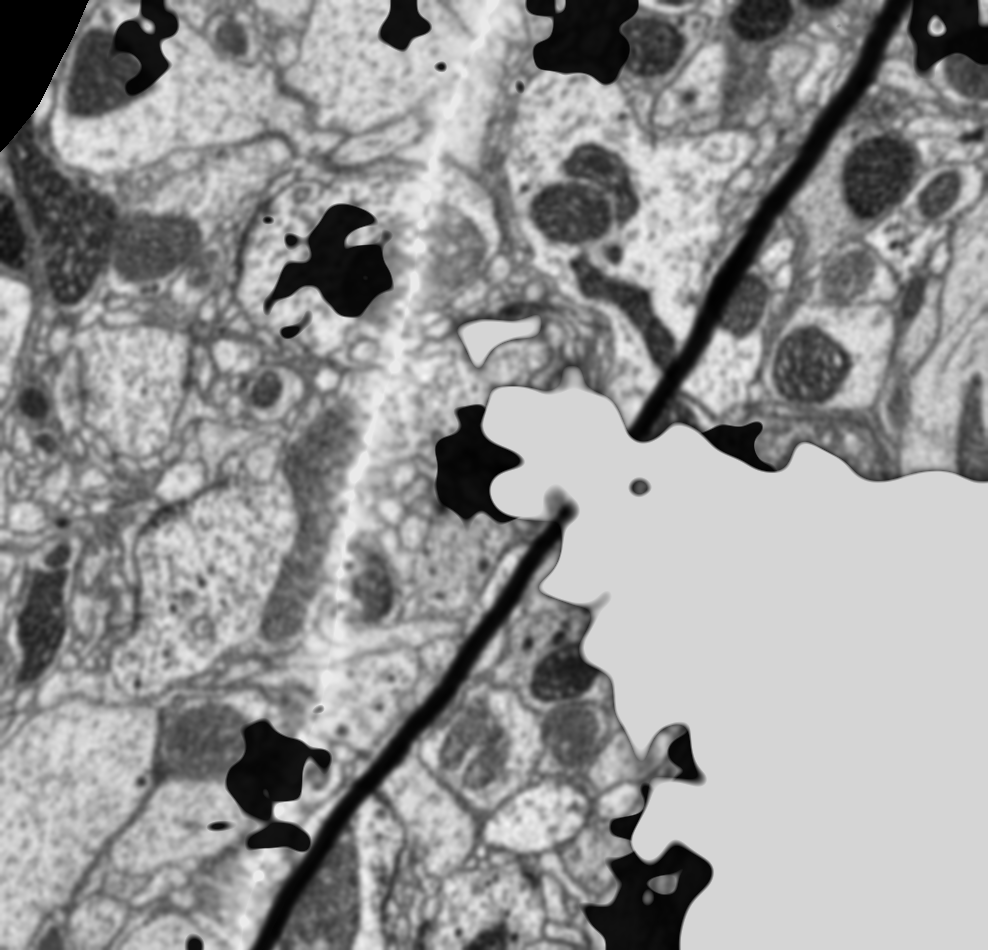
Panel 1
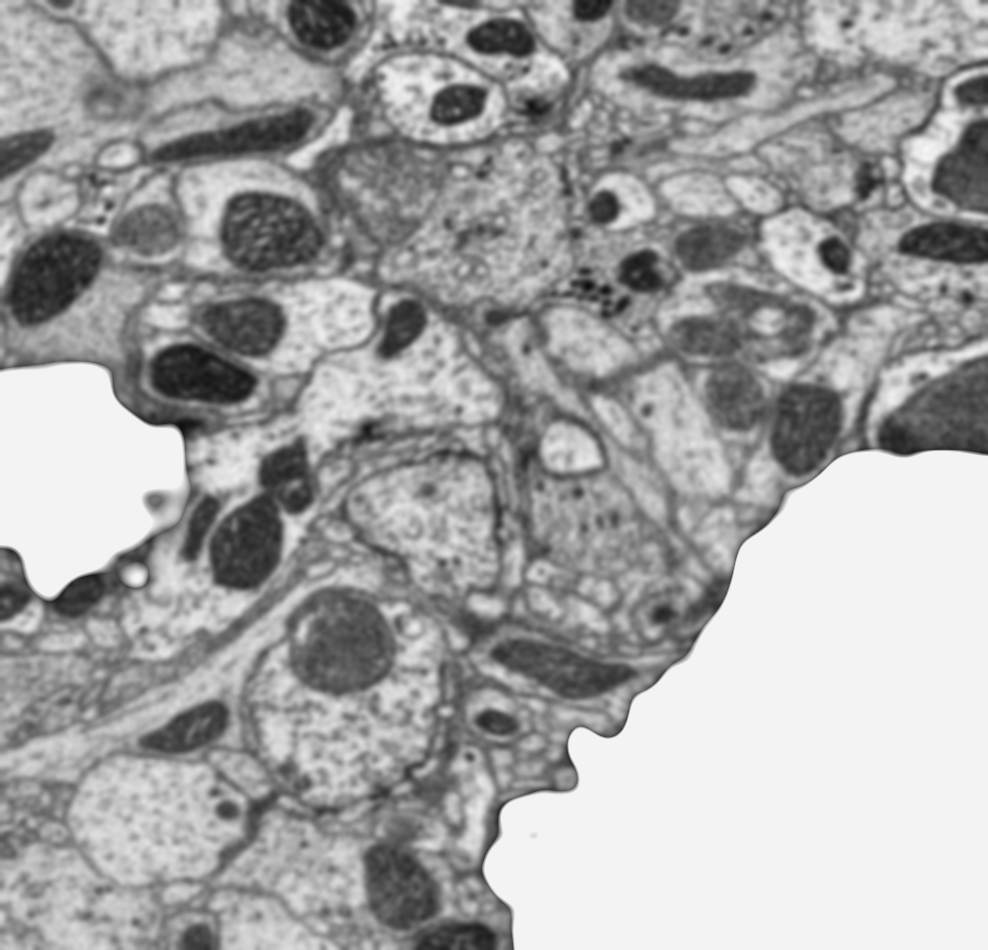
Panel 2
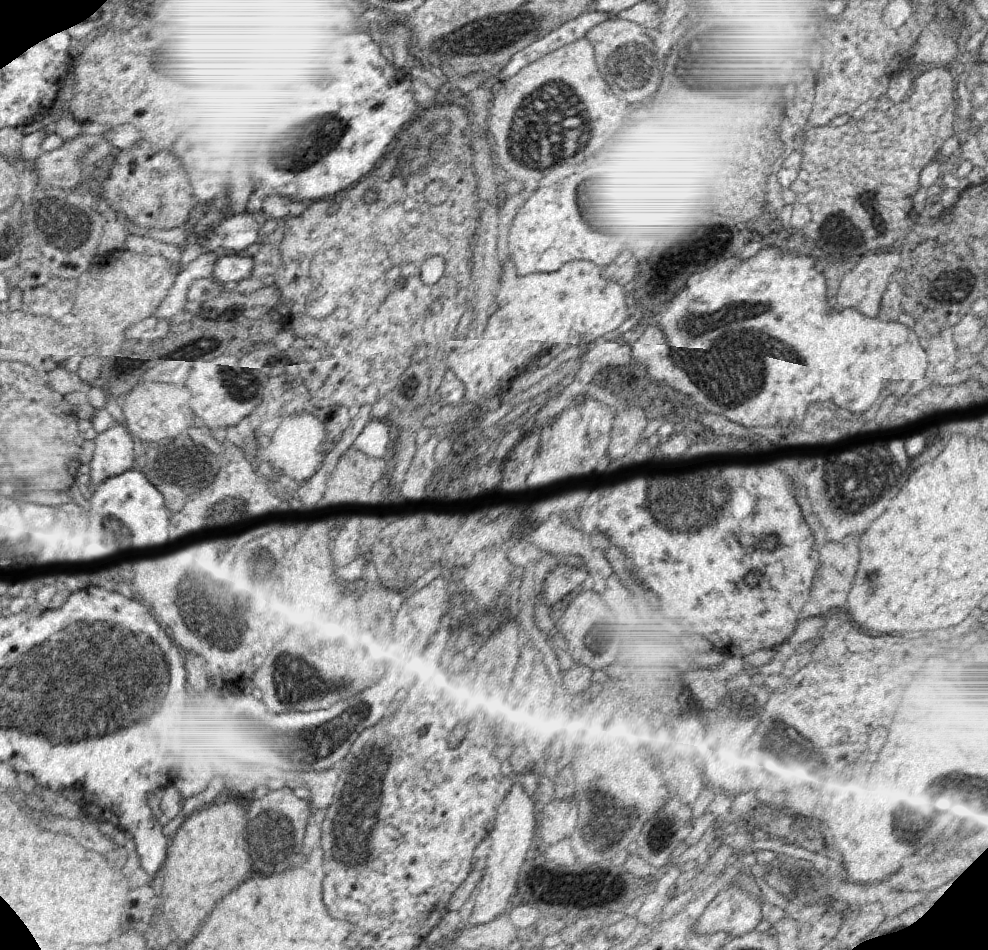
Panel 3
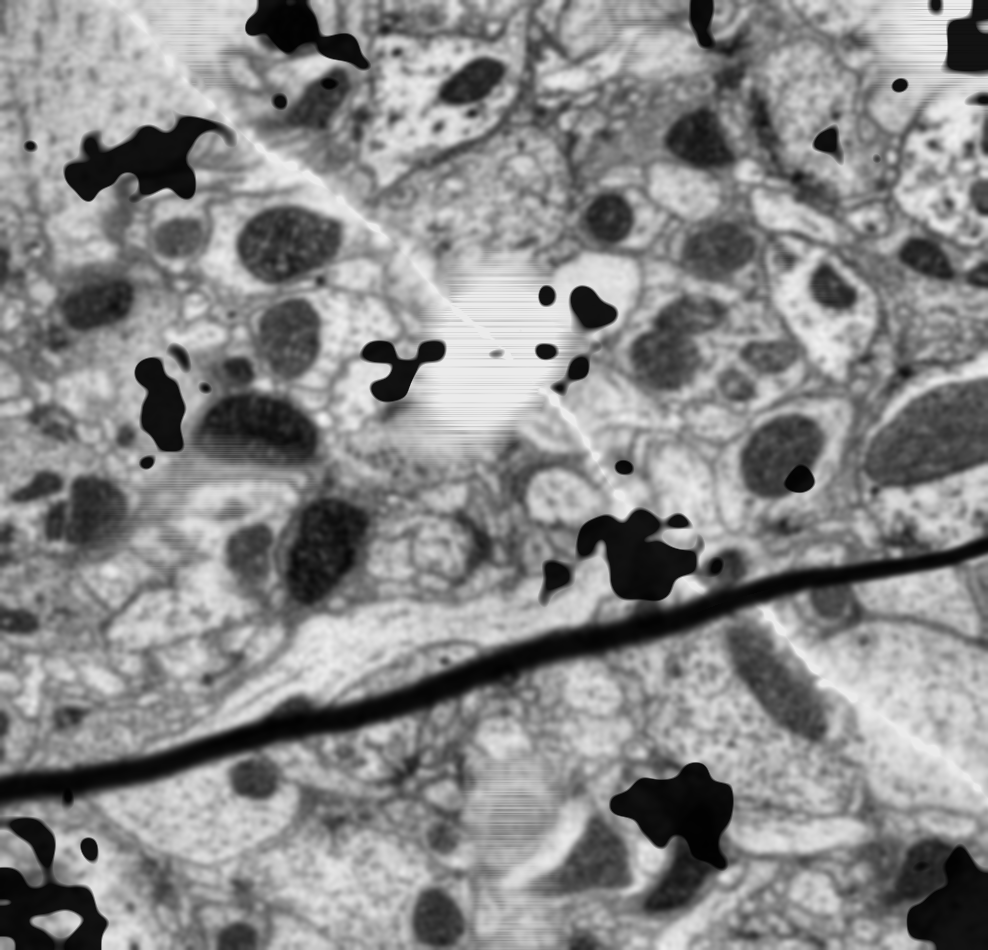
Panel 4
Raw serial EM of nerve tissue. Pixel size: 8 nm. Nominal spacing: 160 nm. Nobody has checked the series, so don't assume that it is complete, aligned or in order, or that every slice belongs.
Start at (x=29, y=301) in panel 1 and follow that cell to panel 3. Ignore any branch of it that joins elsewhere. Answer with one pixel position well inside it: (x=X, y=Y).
(x=737, y=910)

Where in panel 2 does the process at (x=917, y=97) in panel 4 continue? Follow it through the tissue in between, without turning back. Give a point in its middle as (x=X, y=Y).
(x=876, y=130)

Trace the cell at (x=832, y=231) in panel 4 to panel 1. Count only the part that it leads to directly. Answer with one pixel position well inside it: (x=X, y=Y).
(x=614, y=803)

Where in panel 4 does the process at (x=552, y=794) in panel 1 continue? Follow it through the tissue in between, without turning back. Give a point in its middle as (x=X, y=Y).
(x=831, y=311)

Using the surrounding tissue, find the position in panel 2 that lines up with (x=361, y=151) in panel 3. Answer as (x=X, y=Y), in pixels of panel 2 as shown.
(x=444, y=138)

